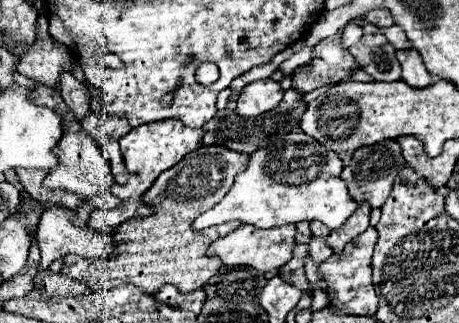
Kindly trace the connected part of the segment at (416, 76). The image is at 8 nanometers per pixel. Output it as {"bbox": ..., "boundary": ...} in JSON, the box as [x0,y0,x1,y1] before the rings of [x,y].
{"bbox":[397,49,433,89],"boundary":[[[411,49],[411,51],[397,51],[399,63],[403,67],[403,81],[415,89],[423,89],[427,85],[433,83],[433,77],[429,75],[429,71],[423,65],[423,57]]]}

